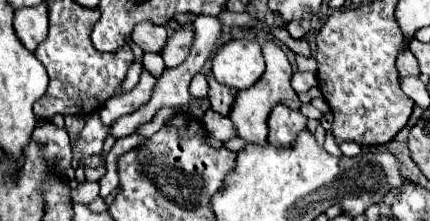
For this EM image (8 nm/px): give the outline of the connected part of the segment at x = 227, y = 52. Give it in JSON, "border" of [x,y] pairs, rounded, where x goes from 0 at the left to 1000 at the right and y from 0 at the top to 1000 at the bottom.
{"border":[[[537,176],[495,249],[495,339],[509,376],[551,412],[579,403],[616,321],[612,231],[598,186]]]}

